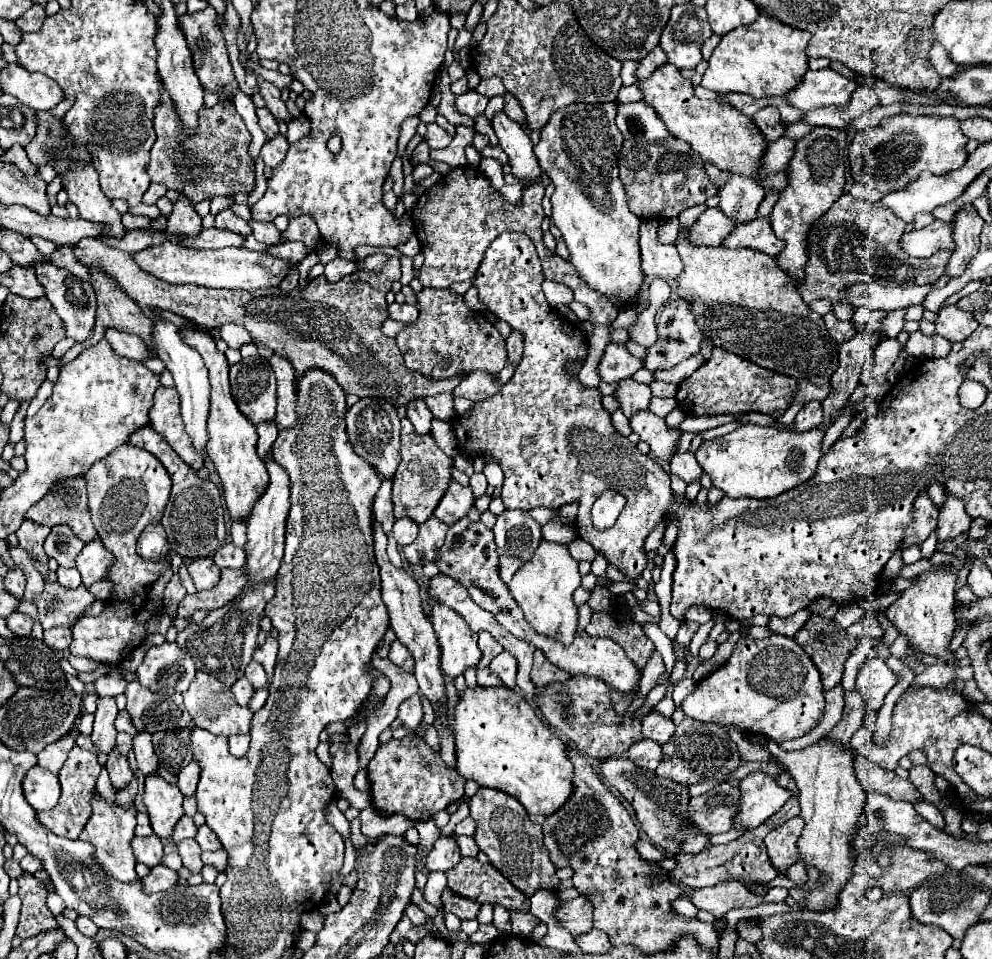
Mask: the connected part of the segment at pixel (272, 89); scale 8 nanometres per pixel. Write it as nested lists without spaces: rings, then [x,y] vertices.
[[[245,67],[245,71],[257,79],[259,93],[261,93],[261,97],[265,99],[265,105],[267,105],[267,109],[273,113],[273,117],[277,117],[277,121],[281,121],[281,119],[283,119],[283,121],[291,121],[291,115],[287,113],[285,103],[281,101],[281,91],[279,91],[275,85],[271,85],[269,81],[265,81],[255,69]]]

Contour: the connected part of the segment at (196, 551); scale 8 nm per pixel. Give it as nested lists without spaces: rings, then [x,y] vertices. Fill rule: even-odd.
[[[149,425],[137,429],[129,437],[129,445],[145,447],[145,451],[153,453],[163,463],[163,467],[167,469],[167,473],[173,481],[171,497],[169,497],[169,503],[167,503],[163,519],[161,519],[171,549],[175,549],[183,557],[185,563],[191,559],[211,557],[211,553],[215,553],[215,549],[219,549],[219,545],[223,545],[225,535],[227,535],[227,527],[223,521],[223,497],[219,493],[219,487],[215,483],[211,483],[209,479],[197,479],[195,471],[189,465],[185,465],[177,457],[177,453],[167,445],[167,441],[157,431],[153,431]]]

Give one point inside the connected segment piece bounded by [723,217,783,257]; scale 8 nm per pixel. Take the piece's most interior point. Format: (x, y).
(757, 234)

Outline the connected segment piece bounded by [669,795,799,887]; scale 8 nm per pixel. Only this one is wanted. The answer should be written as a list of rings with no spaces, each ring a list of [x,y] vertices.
[[[791,795],[789,801],[779,809],[779,813],[775,813],[775,817],[771,817],[771,821],[765,821],[763,825],[759,825],[759,829],[751,829],[751,833],[743,833],[739,839],[727,843],[727,845],[715,845],[715,847],[707,847],[701,853],[687,853],[687,855],[675,855],[675,859],[679,861],[677,869],[669,871],[669,875],[689,887],[707,887],[707,885],[717,885],[721,881],[739,881],[745,887],[749,885],[763,885],[771,879],[777,877],[777,871],[773,869],[769,855],[767,855],[767,847],[763,843],[765,835],[773,829],[777,829],[779,825],[783,825],[785,821],[789,821],[791,817],[797,815],[799,809],[799,797]]]

